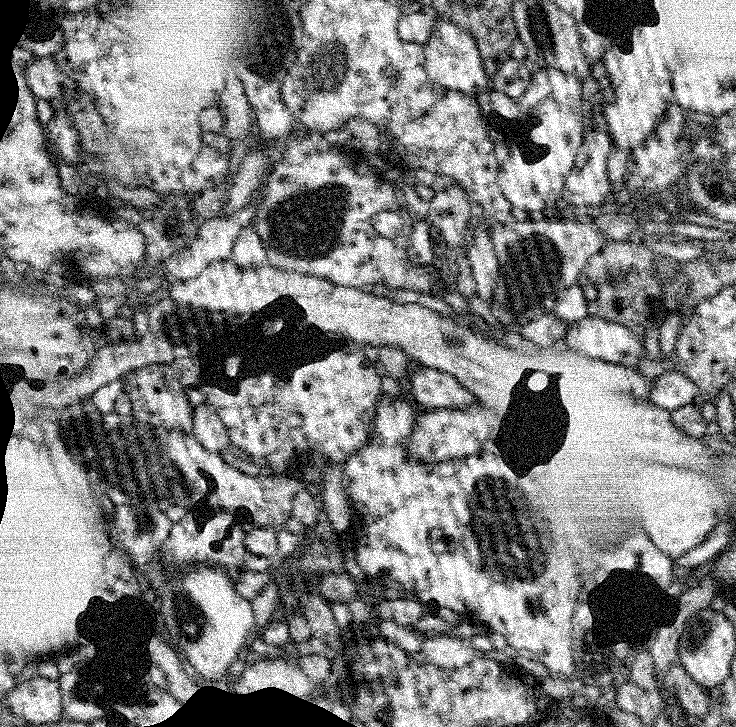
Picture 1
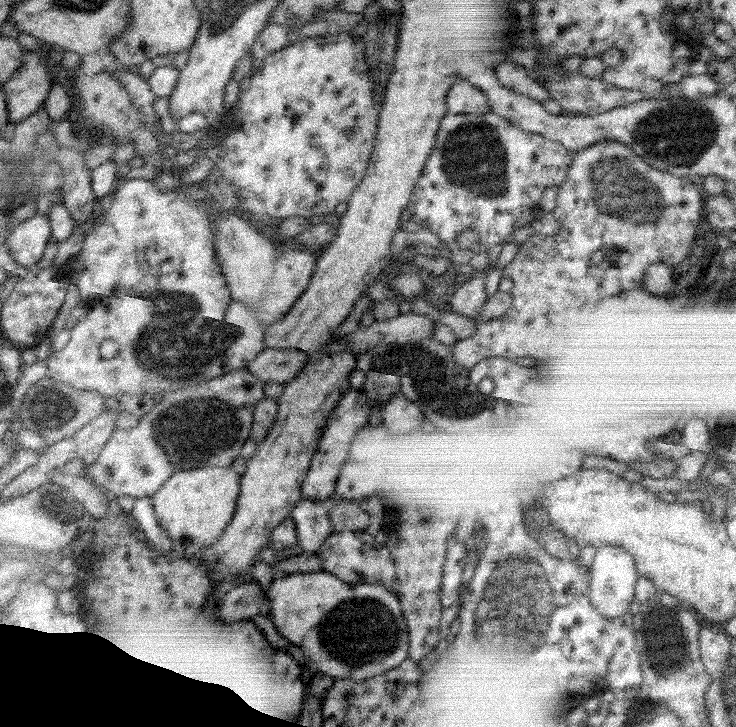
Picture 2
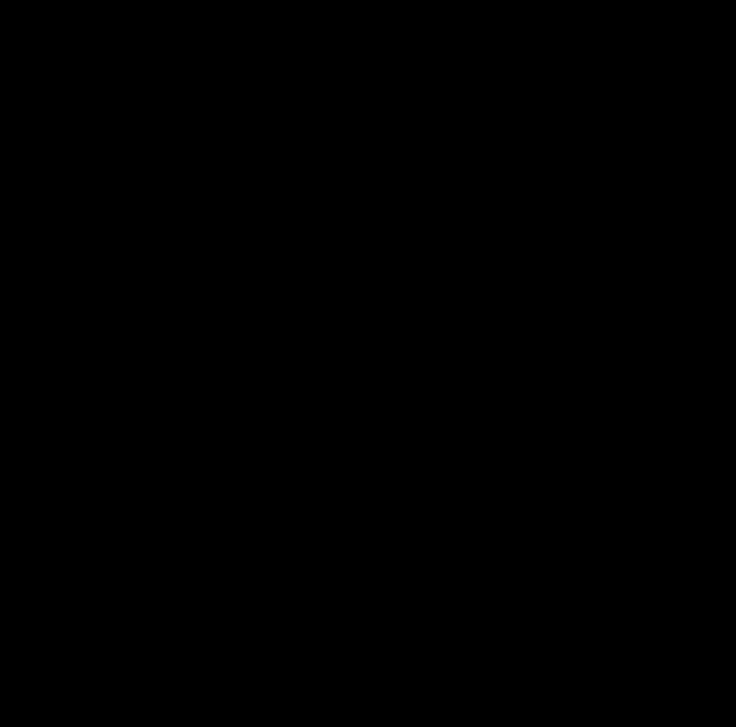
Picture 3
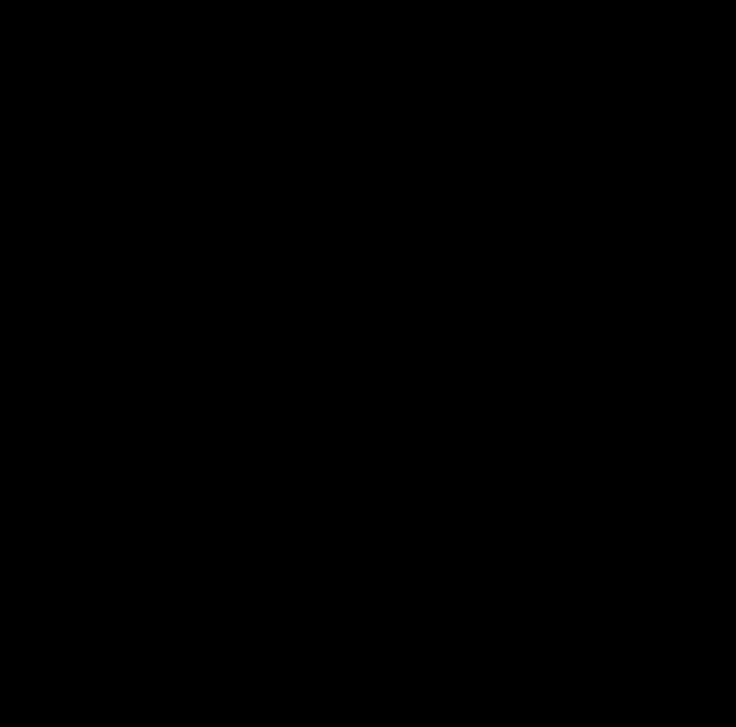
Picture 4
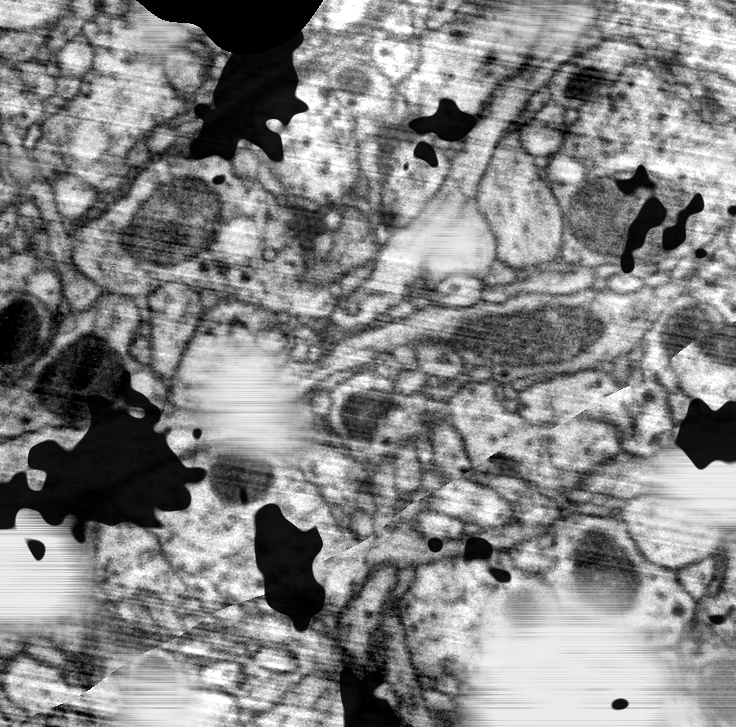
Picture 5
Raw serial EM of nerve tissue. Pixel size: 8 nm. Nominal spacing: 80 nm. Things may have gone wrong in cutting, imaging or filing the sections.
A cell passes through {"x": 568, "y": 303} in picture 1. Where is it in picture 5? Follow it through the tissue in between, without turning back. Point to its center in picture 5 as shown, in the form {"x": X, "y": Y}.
{"x": 553, "y": 448}

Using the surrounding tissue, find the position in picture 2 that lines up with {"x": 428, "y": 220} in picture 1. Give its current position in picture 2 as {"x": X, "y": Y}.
{"x": 465, "y": 279}

